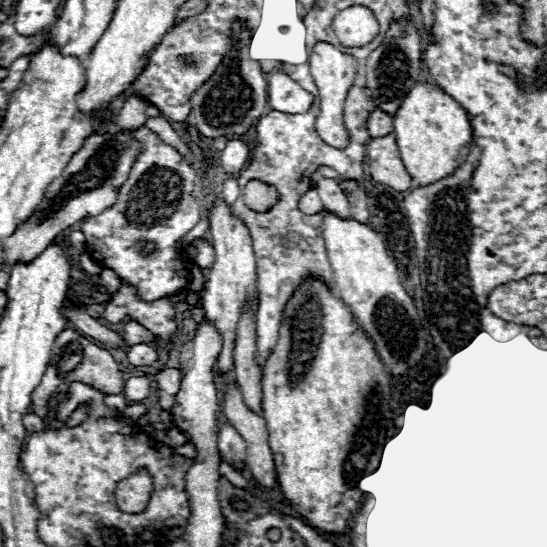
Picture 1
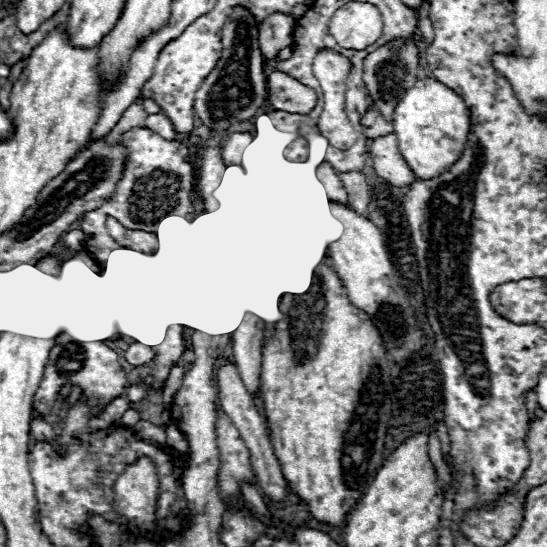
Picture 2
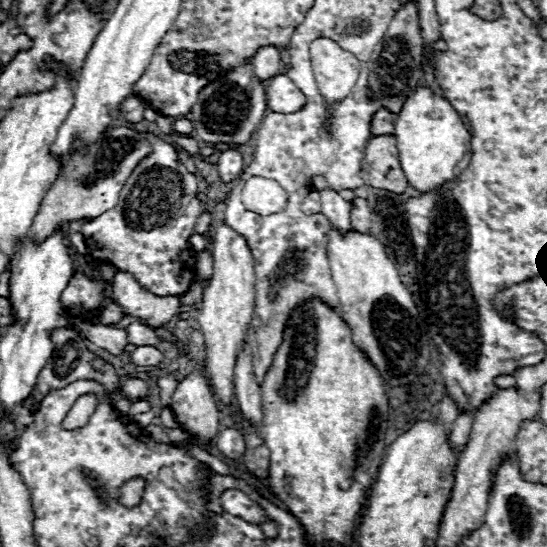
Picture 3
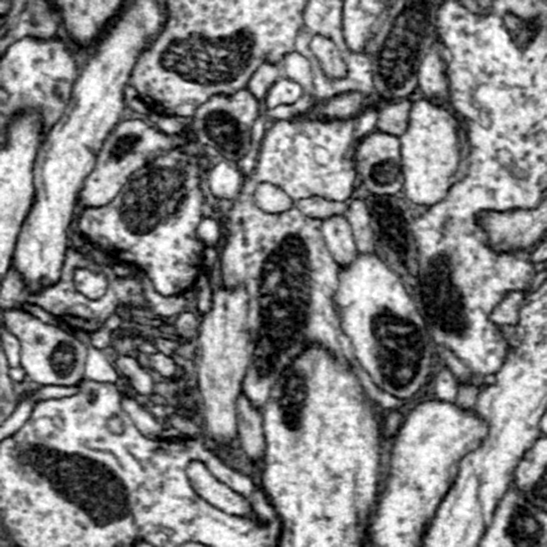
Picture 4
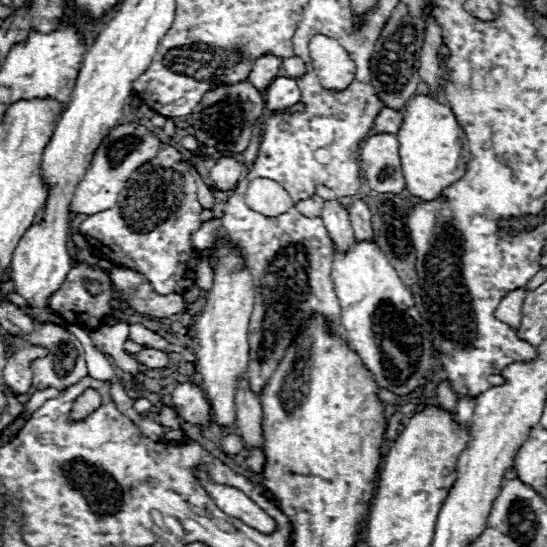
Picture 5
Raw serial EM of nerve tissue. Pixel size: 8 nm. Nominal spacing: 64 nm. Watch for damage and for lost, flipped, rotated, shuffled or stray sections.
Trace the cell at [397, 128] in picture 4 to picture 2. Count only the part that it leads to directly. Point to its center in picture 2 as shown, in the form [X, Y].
[374, 125]

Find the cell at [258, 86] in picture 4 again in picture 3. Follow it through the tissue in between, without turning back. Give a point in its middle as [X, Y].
[266, 60]

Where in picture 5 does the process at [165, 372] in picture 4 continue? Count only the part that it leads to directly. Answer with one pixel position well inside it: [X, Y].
[150, 358]

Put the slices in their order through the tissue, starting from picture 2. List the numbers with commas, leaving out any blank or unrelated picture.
2, 1, 3, 5, 4

